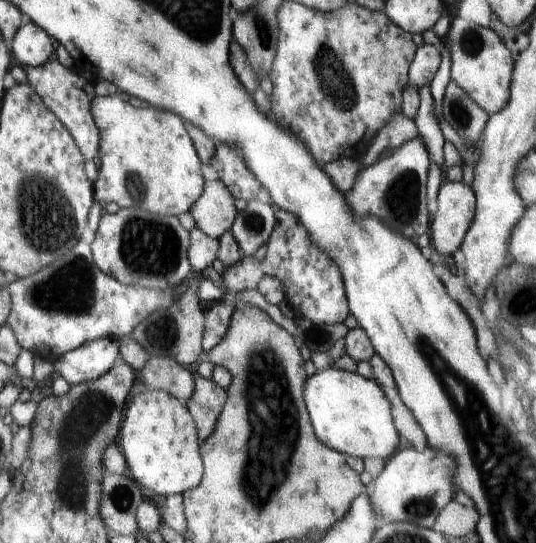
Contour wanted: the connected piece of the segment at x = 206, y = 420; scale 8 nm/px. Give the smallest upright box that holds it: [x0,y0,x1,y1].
[184,373,227,442]

